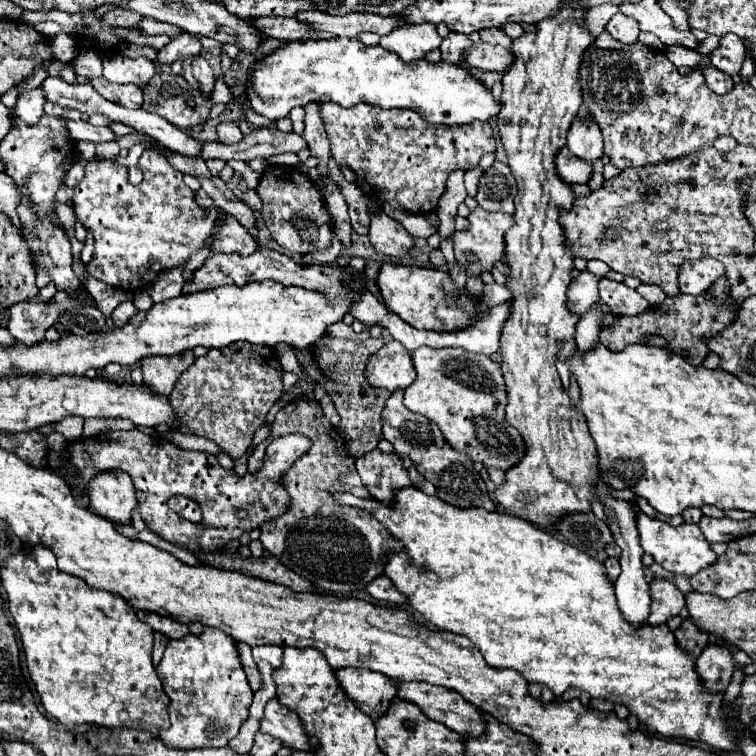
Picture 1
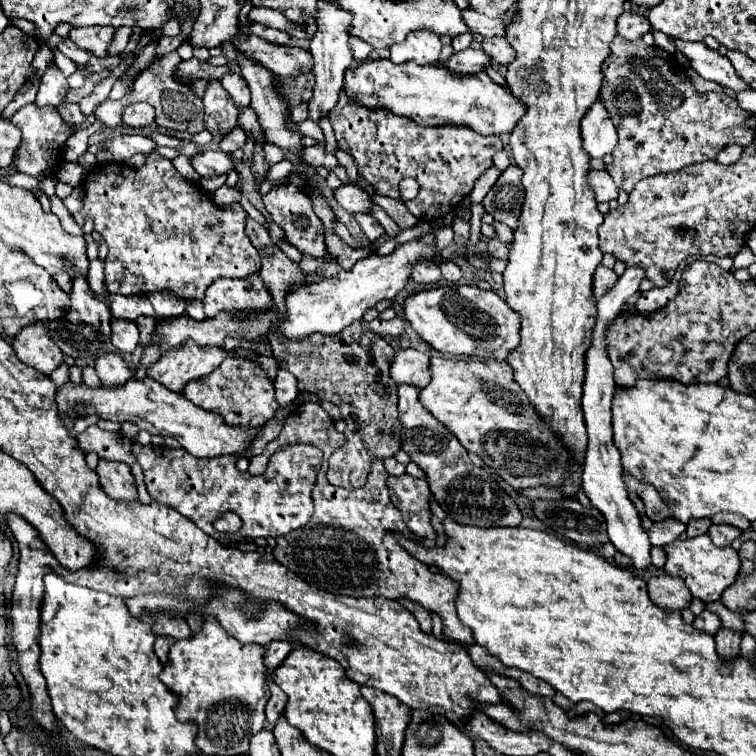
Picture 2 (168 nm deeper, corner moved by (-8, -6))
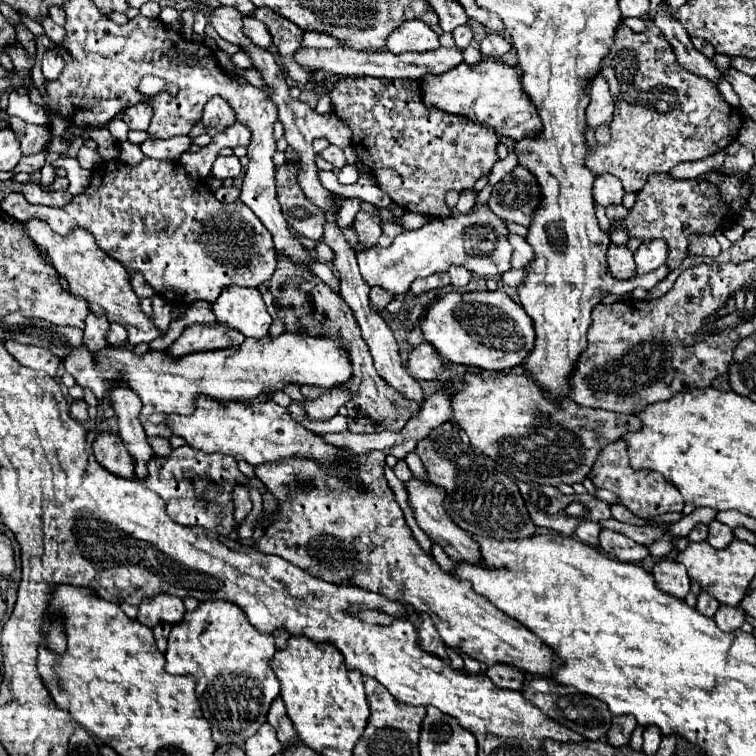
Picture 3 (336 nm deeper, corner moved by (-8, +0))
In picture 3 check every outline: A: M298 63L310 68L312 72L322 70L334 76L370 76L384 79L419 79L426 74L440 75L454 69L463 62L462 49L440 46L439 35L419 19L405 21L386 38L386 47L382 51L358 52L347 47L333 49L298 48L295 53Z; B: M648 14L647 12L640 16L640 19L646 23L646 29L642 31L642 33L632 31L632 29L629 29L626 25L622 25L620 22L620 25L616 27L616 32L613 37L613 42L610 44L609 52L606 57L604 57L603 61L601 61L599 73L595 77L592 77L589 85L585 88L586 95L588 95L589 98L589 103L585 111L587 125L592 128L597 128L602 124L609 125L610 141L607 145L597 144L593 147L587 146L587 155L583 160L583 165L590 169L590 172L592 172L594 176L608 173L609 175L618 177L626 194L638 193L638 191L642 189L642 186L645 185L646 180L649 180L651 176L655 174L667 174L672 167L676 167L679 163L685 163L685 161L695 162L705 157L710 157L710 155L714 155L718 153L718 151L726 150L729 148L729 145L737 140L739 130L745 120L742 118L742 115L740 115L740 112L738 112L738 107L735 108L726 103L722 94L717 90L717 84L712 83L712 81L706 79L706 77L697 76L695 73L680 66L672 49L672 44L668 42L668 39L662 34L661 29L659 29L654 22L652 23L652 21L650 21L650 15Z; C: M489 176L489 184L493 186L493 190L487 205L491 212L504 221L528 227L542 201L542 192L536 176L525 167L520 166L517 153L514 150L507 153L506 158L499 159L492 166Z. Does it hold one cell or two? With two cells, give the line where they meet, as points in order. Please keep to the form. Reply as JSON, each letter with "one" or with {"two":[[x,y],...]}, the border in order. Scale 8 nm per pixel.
{"A":{"two":[[440,47],[423,52],[406,51],[397,54],[387,49],[385,50]]},"B":{"two":[[600,71],[608,85],[614,104],[609,124]]},"C":{"two":[[519,164],[506,174],[493,186]]}}

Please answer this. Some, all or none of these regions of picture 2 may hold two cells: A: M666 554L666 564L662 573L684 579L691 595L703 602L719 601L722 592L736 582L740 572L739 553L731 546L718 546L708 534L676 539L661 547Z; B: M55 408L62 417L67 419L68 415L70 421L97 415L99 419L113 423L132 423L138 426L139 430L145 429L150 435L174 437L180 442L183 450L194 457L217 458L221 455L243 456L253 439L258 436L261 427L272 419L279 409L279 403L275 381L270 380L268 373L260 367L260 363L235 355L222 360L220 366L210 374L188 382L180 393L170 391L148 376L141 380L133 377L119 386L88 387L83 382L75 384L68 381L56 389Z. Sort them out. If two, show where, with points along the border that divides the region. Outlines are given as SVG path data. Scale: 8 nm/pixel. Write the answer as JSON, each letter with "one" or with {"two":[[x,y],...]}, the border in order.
{"A":"one","B":{"two":[[181,391],[186,398],[205,410],[215,412],[229,425],[258,430]]}}

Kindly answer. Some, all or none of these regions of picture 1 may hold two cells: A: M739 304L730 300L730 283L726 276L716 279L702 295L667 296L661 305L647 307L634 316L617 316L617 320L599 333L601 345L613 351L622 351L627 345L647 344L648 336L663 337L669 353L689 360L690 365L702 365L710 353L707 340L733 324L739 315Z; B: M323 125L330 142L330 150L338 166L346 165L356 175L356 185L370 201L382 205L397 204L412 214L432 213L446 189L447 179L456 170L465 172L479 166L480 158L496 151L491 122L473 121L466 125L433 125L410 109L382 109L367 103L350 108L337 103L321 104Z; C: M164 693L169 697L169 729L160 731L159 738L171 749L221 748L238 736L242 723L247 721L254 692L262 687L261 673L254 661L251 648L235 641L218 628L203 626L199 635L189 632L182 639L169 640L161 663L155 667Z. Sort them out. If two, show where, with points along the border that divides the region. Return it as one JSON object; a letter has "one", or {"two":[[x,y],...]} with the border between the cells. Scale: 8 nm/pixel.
{"A":"one","B":"one","C":{"two":[[237,642],[236,648],[242,669],[247,678],[247,683],[253,692]]}}

